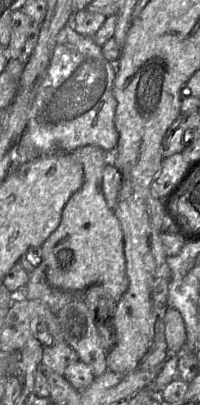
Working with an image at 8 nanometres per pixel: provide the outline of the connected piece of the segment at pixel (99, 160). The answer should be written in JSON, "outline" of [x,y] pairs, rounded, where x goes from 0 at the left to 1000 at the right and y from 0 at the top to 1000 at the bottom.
{"outline":[[[465,358],[350,378],[415,410],[415,459],[325,506],[300,556],[205,607],[205,649],[150,674],[140,699],[90,726],[225,748],[270,775],[455,706],[510,706],[585,748],[645,704],[610,560],[515,479],[515,422],[550,400],[550,378]]]}

